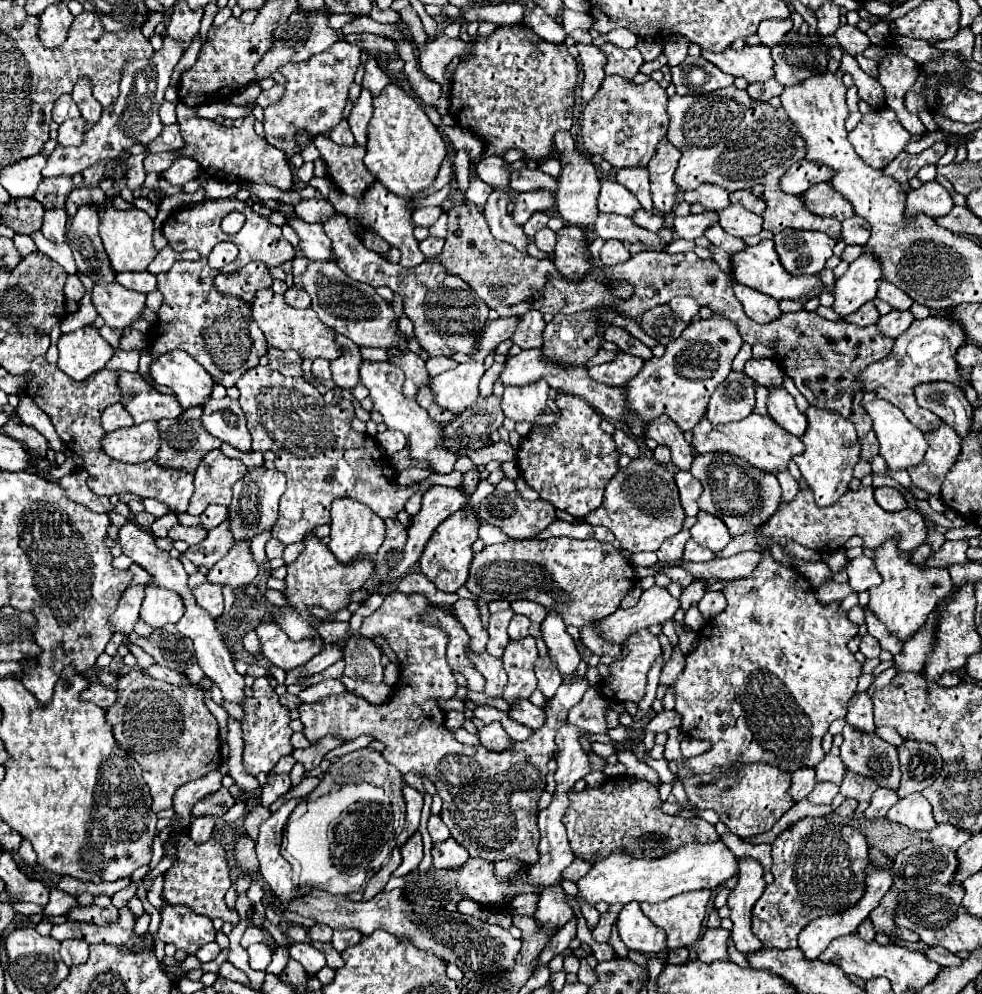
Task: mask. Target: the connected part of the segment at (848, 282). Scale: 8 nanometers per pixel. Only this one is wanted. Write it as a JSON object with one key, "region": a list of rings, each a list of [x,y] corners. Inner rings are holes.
{"region":[[[862,254],[850,264],[846,274],[836,280],[832,310],[838,316],[848,316],[856,312],[862,304],[876,298],[878,284],[882,282],[880,262],[872,254]]]}

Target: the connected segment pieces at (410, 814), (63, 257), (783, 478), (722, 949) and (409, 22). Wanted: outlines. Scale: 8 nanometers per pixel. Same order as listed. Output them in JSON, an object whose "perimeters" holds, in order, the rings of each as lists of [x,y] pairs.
{"perimeters":[[[[404,786],[404,800],[406,800],[406,826],[402,834],[398,836],[398,846],[402,846],[416,830],[420,824],[420,812],[422,812],[422,794],[414,790],[412,786]]],[[[38,230],[32,234],[34,244],[38,246],[38,250],[42,254],[46,254],[48,258],[52,258],[54,262],[58,262],[66,274],[76,274],[76,264],[72,258],[72,250],[68,248],[66,242],[50,242],[48,238],[44,238],[44,234]]],[[[784,470],[782,474],[776,474],[776,478],[778,478],[778,482],[780,482],[782,490],[784,490],[784,494],[782,494],[782,502],[790,502],[790,500],[794,500],[794,496],[796,496],[798,490],[800,490],[800,486],[798,486],[798,482],[792,478],[792,474],[790,474],[788,470]]],[[[722,928],[706,930],[698,942],[698,950],[696,950],[698,958],[704,962],[712,962],[714,958],[728,960],[728,952],[726,952],[728,938],[730,938],[728,930],[722,930]]],[[[406,6],[404,10],[400,10],[400,16],[402,16],[402,20],[406,22],[406,26],[408,26],[408,30],[410,30],[412,44],[414,44],[414,46],[424,46],[424,44],[426,44],[424,26],[422,26],[418,14],[414,12],[414,8],[412,8],[412,6]]]]}

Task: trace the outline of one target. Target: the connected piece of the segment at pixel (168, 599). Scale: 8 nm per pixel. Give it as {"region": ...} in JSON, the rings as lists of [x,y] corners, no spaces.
{"region":[[[148,584],[146,596],[140,608],[140,618],[152,628],[162,628],[164,624],[176,624],[184,614],[182,598],[176,592]]]}

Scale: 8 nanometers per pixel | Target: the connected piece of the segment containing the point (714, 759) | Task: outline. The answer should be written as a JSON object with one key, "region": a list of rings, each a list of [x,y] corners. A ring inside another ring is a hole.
{"region":[[[762,548],[762,558],[758,562],[758,566],[752,570],[752,574],[744,576],[744,578],[736,578],[736,580],[728,580],[728,584],[722,588],[728,606],[722,614],[718,614],[714,620],[708,620],[700,630],[698,630],[698,646],[694,652],[690,652],[686,656],[686,666],[682,670],[682,674],[678,674],[678,678],[672,682],[672,690],[676,692],[676,710],[682,718],[682,730],[686,736],[690,738],[698,738],[698,740],[708,740],[712,744],[712,748],[708,752],[704,752],[702,756],[696,758],[688,758],[686,766],[690,772],[694,774],[718,774],[718,768],[724,764],[734,764],[734,762],[742,762],[742,764],[750,764],[750,762],[768,762],[768,764],[776,764],[778,768],[786,770],[786,772],[794,772],[800,766],[816,766],[816,762],[820,762],[824,758],[824,750],[822,750],[822,736],[828,732],[828,726],[836,720],[836,718],[844,718],[846,716],[846,708],[848,708],[848,700],[854,696],[856,692],[856,684],[858,678],[862,674],[862,664],[854,658],[854,654],[848,650],[848,642],[858,634],[858,626],[848,618],[846,612],[840,610],[840,602],[832,602],[832,604],[820,604],[814,598],[814,592],[808,584],[808,580],[794,568],[784,566],[782,562],[774,560],[768,548]]]}

